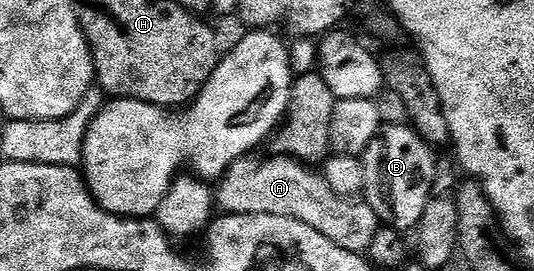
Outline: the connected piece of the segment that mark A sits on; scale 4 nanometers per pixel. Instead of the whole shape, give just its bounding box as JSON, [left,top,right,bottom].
[216,155,380,254]

